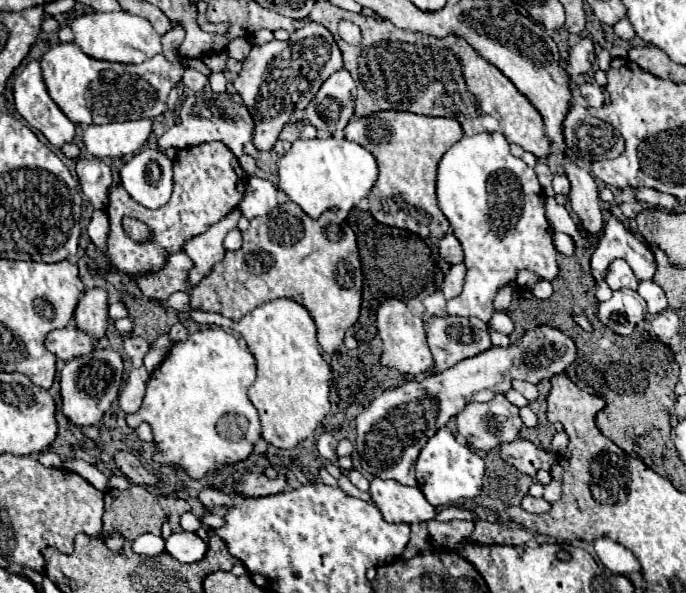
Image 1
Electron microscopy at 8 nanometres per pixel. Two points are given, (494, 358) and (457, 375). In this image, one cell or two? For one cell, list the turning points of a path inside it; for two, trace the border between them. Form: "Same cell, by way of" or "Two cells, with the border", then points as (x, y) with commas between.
Same cell, by way of (476, 363)

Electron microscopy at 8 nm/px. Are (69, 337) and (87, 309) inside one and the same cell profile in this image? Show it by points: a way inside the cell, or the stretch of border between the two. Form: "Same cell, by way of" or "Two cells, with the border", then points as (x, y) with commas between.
Two cells, with the border (73, 325), (78, 327), (78, 330), (86, 332), (97, 343)

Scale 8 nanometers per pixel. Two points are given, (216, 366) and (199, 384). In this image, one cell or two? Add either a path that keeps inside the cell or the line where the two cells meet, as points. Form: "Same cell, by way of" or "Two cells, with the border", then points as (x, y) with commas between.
Same cell, by way of (208, 374)

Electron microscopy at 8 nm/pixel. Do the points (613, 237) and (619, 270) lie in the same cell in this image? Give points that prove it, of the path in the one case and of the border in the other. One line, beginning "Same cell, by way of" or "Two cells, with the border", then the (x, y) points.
Two cells, with the border (613, 291), (608, 286), (605, 277), (608, 266), (615, 259), (625, 260), (632, 267), (639, 282)

